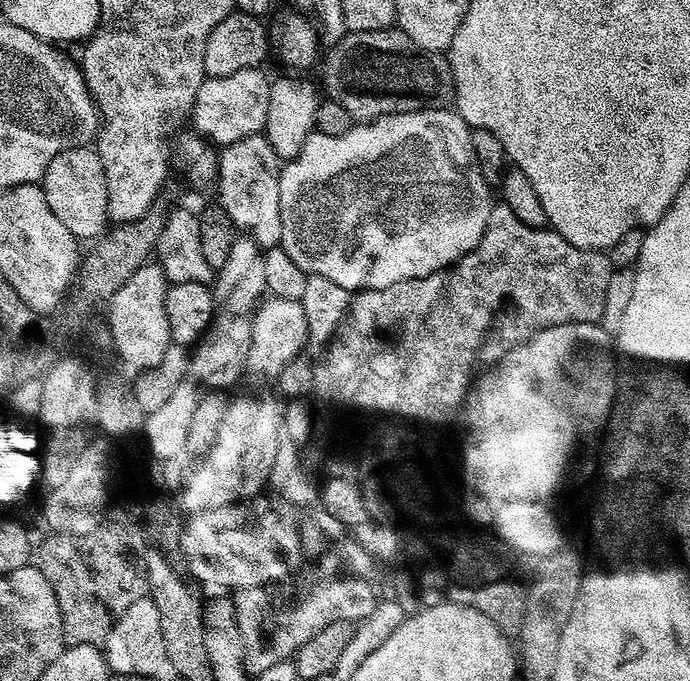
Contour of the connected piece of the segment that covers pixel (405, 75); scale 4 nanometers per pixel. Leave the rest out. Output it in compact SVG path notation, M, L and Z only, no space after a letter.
M393 26L386 30L374 30L373 32L348 32L340 37L331 45L332 49L327 49L326 58L328 54L328 61L323 61L324 66L324 86L323 91L326 93L327 99L338 102L342 106L346 106L346 110L350 110L353 121L356 122L371 122L377 120L379 116L393 116L399 112L417 112L418 110L426 110L427 108L446 108L449 107L456 99L456 83L454 82L454 74L452 73L452 66L447 55L431 52L430 50L422 50L422 46L418 46L413 42L405 32L400 31L399 28Z

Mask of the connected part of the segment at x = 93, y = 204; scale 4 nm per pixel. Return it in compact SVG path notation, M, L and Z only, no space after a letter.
M91 147L66 150L50 162L44 171L42 187L46 194L46 202L50 202L50 210L81 241L92 242L109 227L108 191L106 190L106 174L102 170L100 156Z

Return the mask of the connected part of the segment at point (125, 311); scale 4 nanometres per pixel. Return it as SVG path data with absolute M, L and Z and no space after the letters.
M149 262L134 270L130 278L110 298L106 305L106 323L112 335L115 355L120 355L132 370L158 366L168 348L173 347L170 318L166 316L166 294L170 282L165 278L159 263Z

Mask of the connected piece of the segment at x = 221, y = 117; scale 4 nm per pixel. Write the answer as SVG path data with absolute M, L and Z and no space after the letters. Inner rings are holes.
M247 68L238 70L238 74L210 76L204 79L202 86L198 86L198 98L194 98L191 127L216 146L233 144L247 136L263 133L271 83L262 73L260 68Z

